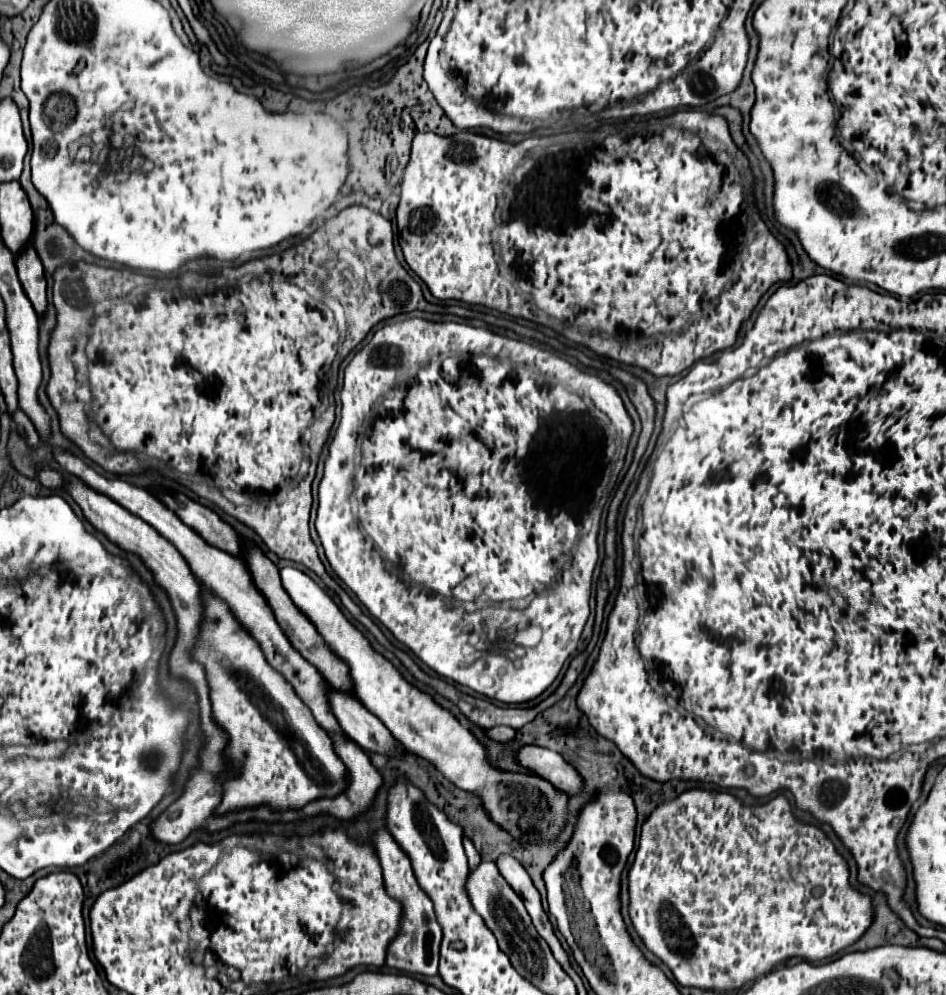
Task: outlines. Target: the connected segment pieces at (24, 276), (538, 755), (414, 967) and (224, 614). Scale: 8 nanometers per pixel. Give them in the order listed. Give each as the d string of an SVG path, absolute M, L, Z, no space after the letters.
M31 244L17 256L17 272L35 312L43 316L47 312L47 284L43 264L39 262L39 256Z
M521 746L519 750L515 750L513 758L519 766L545 778L547 782L551 782L555 788L567 792L569 796L577 794L577 790L581 786L581 778L575 772L575 768L571 764L567 764L559 754L555 754L547 748Z
M379 828L373 834L373 842L377 848L377 856L383 866L383 880L387 894L397 898L403 904L405 920L403 920L403 934L395 938L387 952L387 966L407 974L423 974L423 976L437 976L437 962L439 962L439 944L443 938L443 930L435 918L431 898L419 888L419 882L413 874L409 856L401 850L401 846L391 838L385 828Z
M205 586L203 600L205 620L193 654L205 664L213 714L229 734L227 754L241 772L235 780L227 782L223 802L217 808L219 814L257 804L269 804L279 810L301 808L315 798L343 792L345 768L333 752L329 734L315 722L311 710L299 700L285 678L267 664L259 644L233 618L227 604Z

